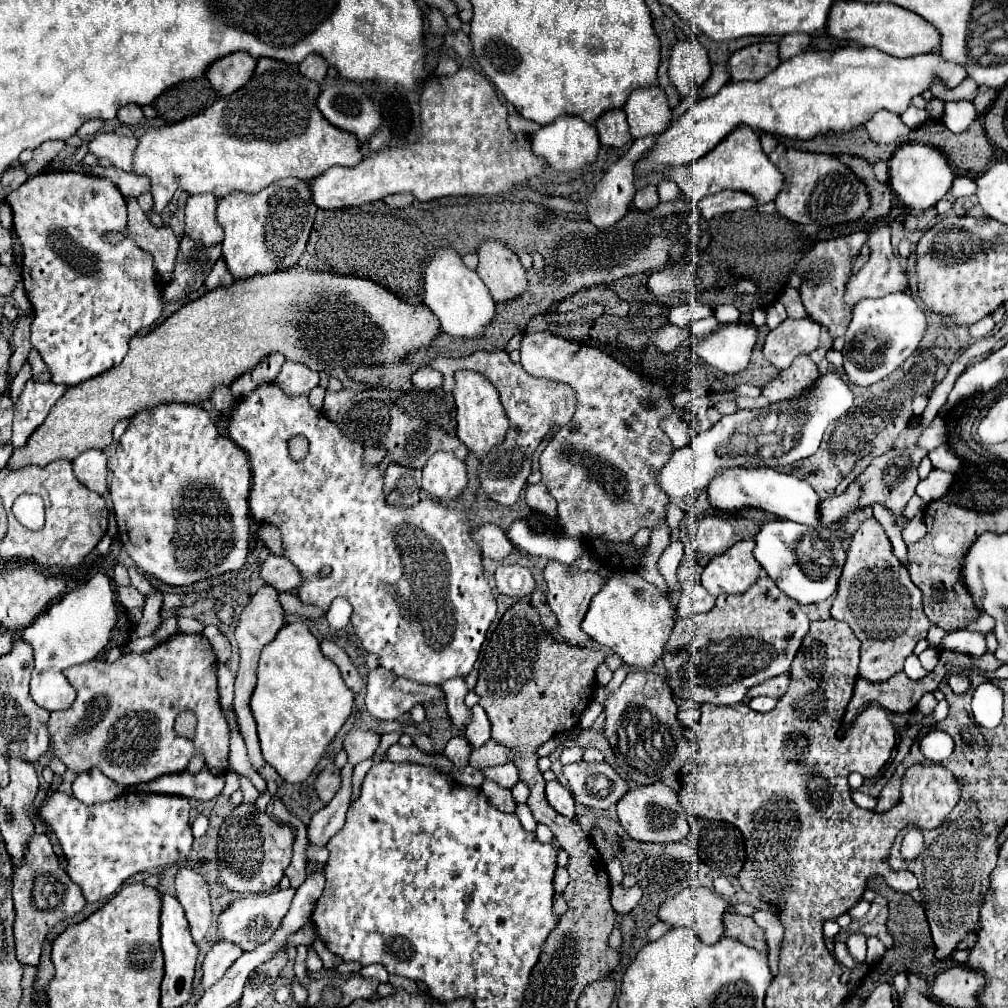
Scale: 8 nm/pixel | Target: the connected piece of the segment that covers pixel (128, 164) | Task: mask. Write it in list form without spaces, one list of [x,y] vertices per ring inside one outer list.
[[[96,133],[94,139],[88,141],[88,153],[98,159],[110,159],[114,167],[124,171],[132,171],[132,153],[138,145],[136,137],[122,137],[116,133]]]

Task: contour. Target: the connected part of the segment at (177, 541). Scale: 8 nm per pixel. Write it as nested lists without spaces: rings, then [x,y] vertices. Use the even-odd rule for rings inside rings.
[[[170,403],[138,413],[116,447],[110,471],[118,535],[140,573],[182,587],[242,569],[250,543],[250,459],[246,451],[218,433],[208,411],[196,405]]]

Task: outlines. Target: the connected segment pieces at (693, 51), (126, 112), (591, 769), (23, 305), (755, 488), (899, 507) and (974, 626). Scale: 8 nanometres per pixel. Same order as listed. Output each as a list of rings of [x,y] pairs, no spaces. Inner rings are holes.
[[[676,41],[672,47],[668,77],[682,97],[696,97],[702,83],[710,77],[706,49],[696,41]]]
[[[126,105],[118,111],[116,119],[122,123],[122,125],[136,125],[140,119],[142,119],[142,109],[138,105]]]
[[[578,761],[566,765],[564,777],[574,793],[574,799],[586,807],[608,809],[628,793],[628,783],[606,761],[602,763]],[[598,775],[608,779],[608,785],[600,791],[598,791]]]
[[[22,283],[16,285],[16,289],[14,289],[14,293],[12,293],[12,299],[14,299],[16,307],[20,309],[20,313],[28,313],[28,311],[32,313],[32,305],[30,305],[26,293],[24,293],[24,285],[22,285]]]
[[[756,467],[756,469],[726,469],[712,481],[708,487],[708,495],[714,507],[722,511],[738,511],[744,507],[758,507],[764,509],[776,517],[792,519],[798,523],[812,525],[816,529],[822,527],[820,523],[820,503],[822,499],[818,493],[802,479],[796,479],[794,475],[778,473],[768,467]]]
[[[912,445],[912,447],[904,447],[904,449],[894,447],[894,449],[886,451],[884,455],[876,457],[864,469],[864,473],[858,477],[864,483],[864,495],[859,499],[858,510],[867,507],[869,503],[880,503],[880,505],[884,505],[884,507],[888,507],[892,511],[892,515],[896,517],[896,525],[900,529],[904,529],[908,525],[908,519],[904,517],[904,509],[906,509],[906,503],[914,495],[914,489],[916,489],[916,485],[920,481],[918,471],[916,471],[918,469],[918,463],[926,455],[928,455],[928,451]]]
[[[981,614],[976,621],[972,621],[972,623],[968,623],[965,630],[969,631],[978,631],[987,633],[993,630],[995,626],[995,621],[992,617],[988,616],[987,614]]]

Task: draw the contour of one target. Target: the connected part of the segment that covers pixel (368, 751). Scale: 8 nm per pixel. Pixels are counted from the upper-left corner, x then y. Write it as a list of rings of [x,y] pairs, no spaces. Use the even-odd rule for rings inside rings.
[[[364,729],[348,731],[344,737],[344,751],[348,753],[348,763],[358,765],[360,761],[372,757],[374,751],[378,749],[378,743],[380,743],[380,735],[372,731],[364,731]]]

